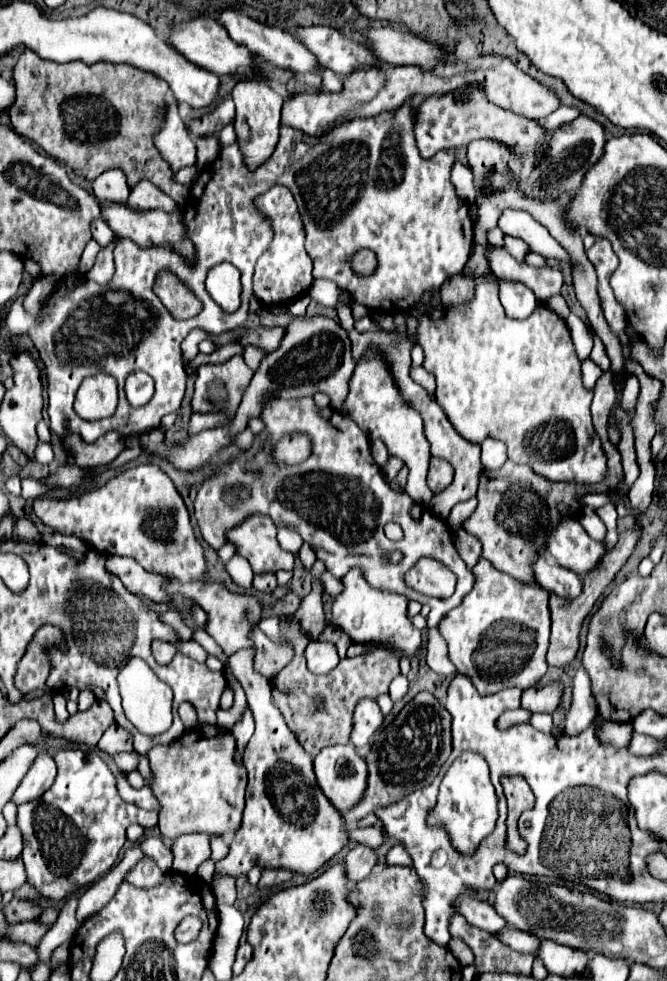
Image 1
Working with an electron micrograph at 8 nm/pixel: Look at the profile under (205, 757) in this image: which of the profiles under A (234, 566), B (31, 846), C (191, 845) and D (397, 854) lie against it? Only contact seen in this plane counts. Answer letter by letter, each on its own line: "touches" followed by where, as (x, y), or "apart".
A: apart
B: touches (158, 821)
C: touches (192, 833)
D: apart

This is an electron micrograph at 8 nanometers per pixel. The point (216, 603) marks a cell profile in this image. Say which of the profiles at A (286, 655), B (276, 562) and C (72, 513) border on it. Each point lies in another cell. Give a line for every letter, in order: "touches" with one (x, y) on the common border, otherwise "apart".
A: touches (252, 638)
B: apart
C: touches (184, 582)

